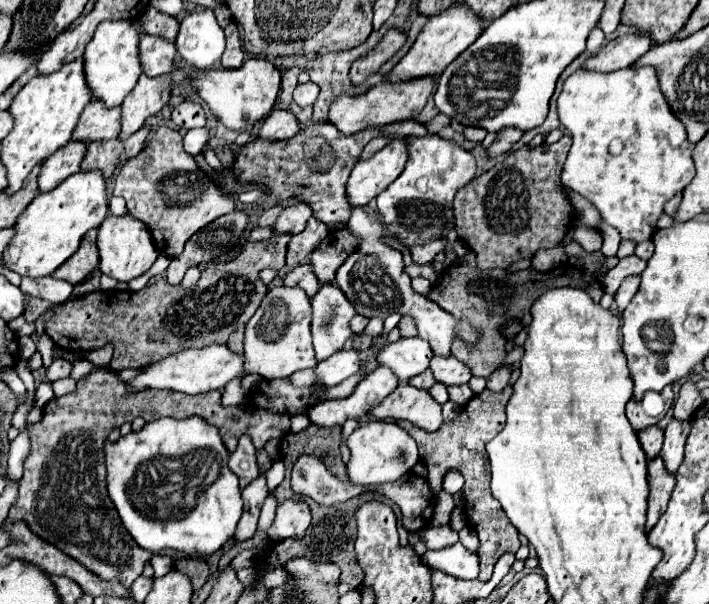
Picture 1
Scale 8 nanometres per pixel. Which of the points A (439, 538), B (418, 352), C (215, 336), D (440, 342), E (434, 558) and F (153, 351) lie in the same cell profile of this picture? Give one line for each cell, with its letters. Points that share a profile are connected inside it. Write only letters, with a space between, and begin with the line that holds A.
A
B
C F
D
E

